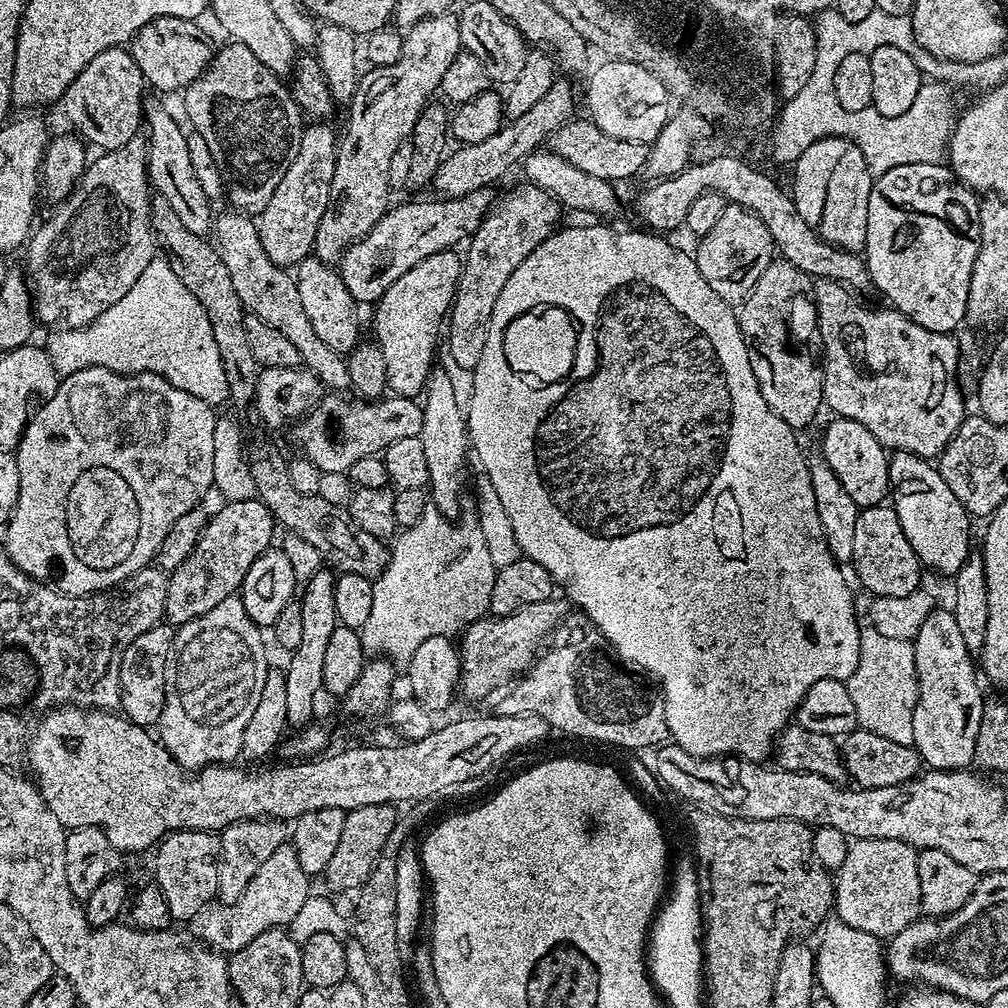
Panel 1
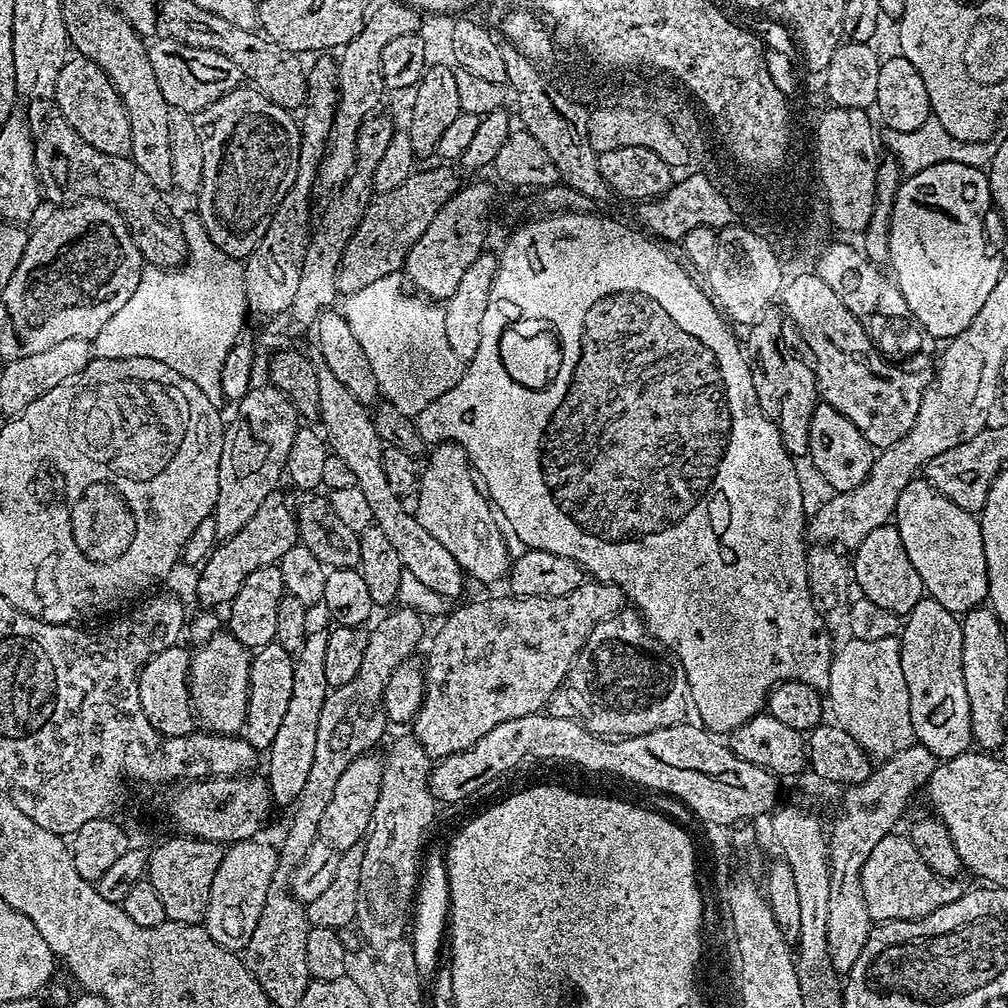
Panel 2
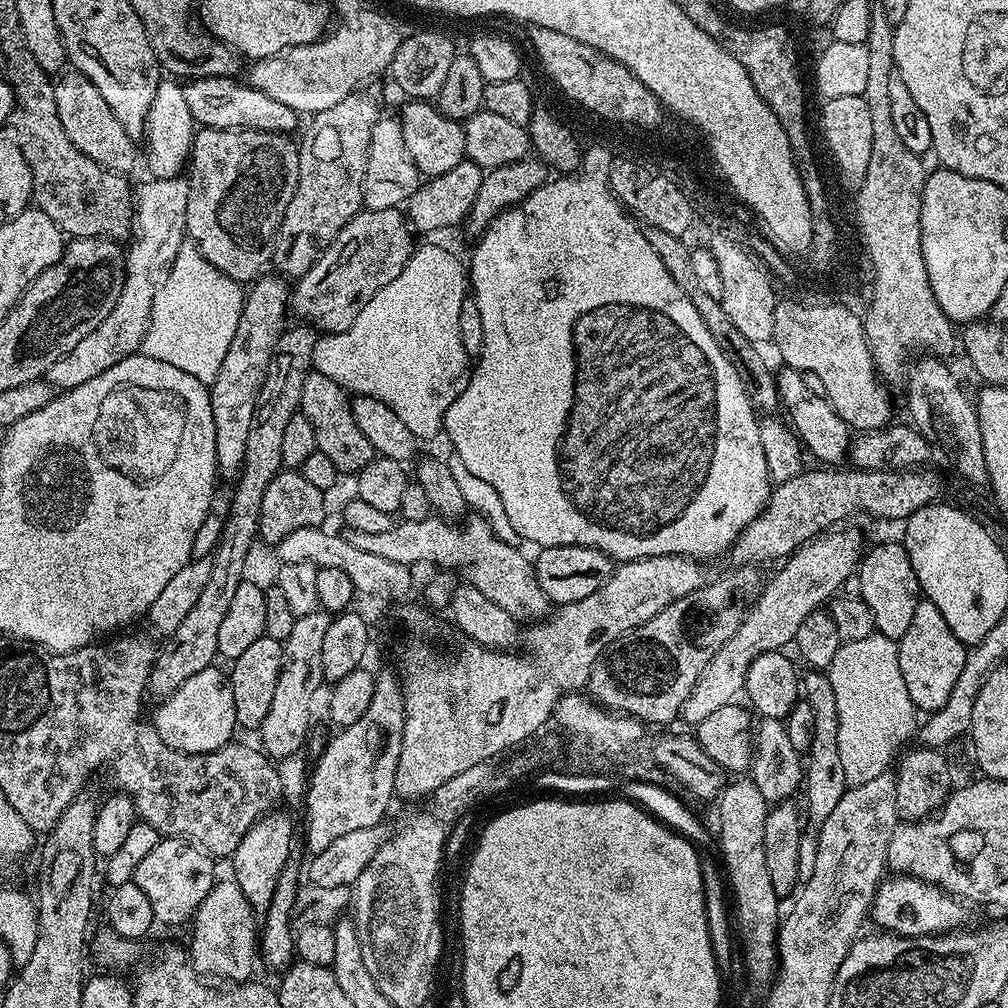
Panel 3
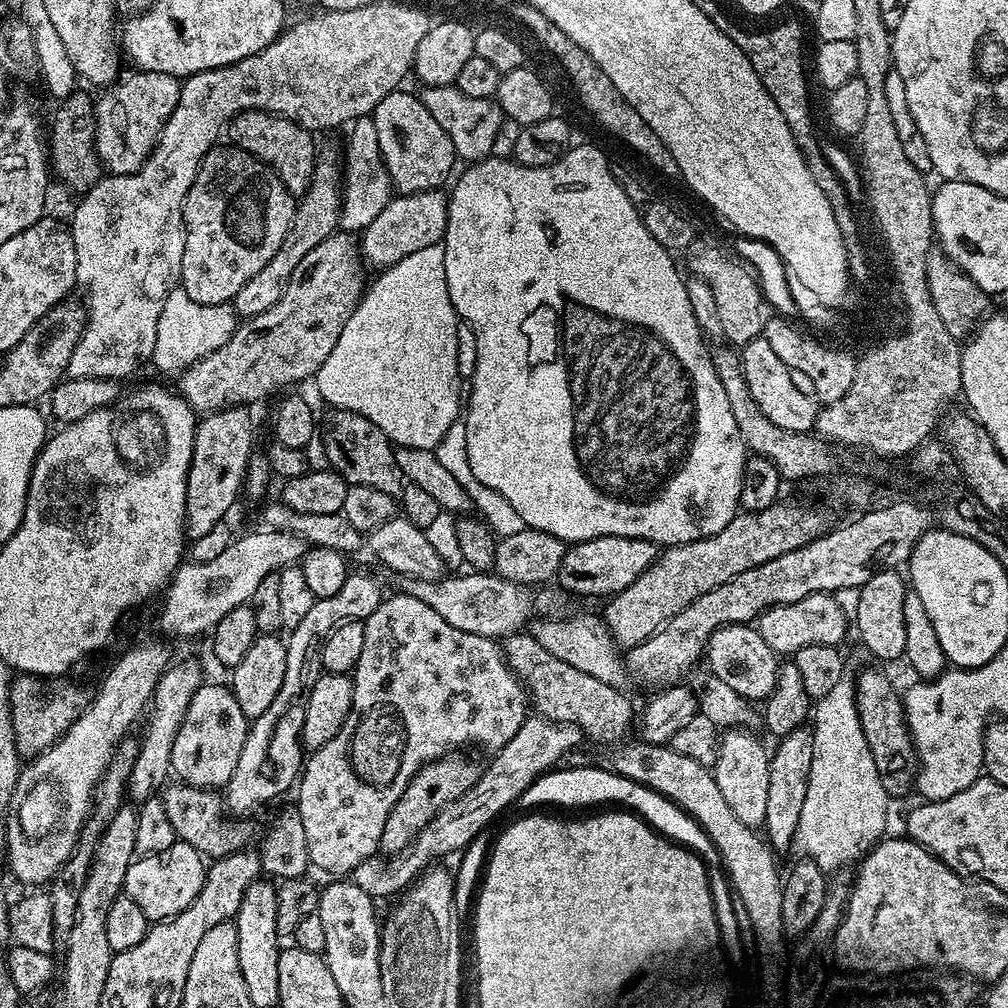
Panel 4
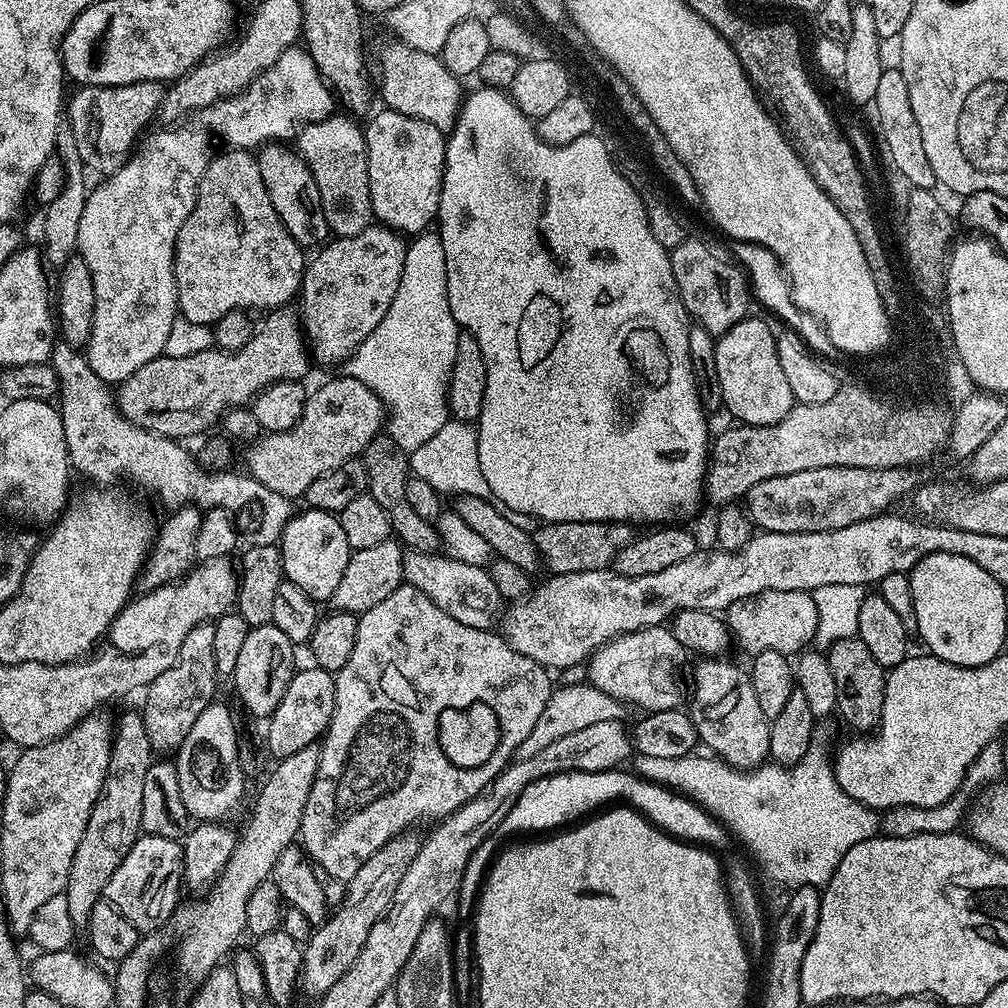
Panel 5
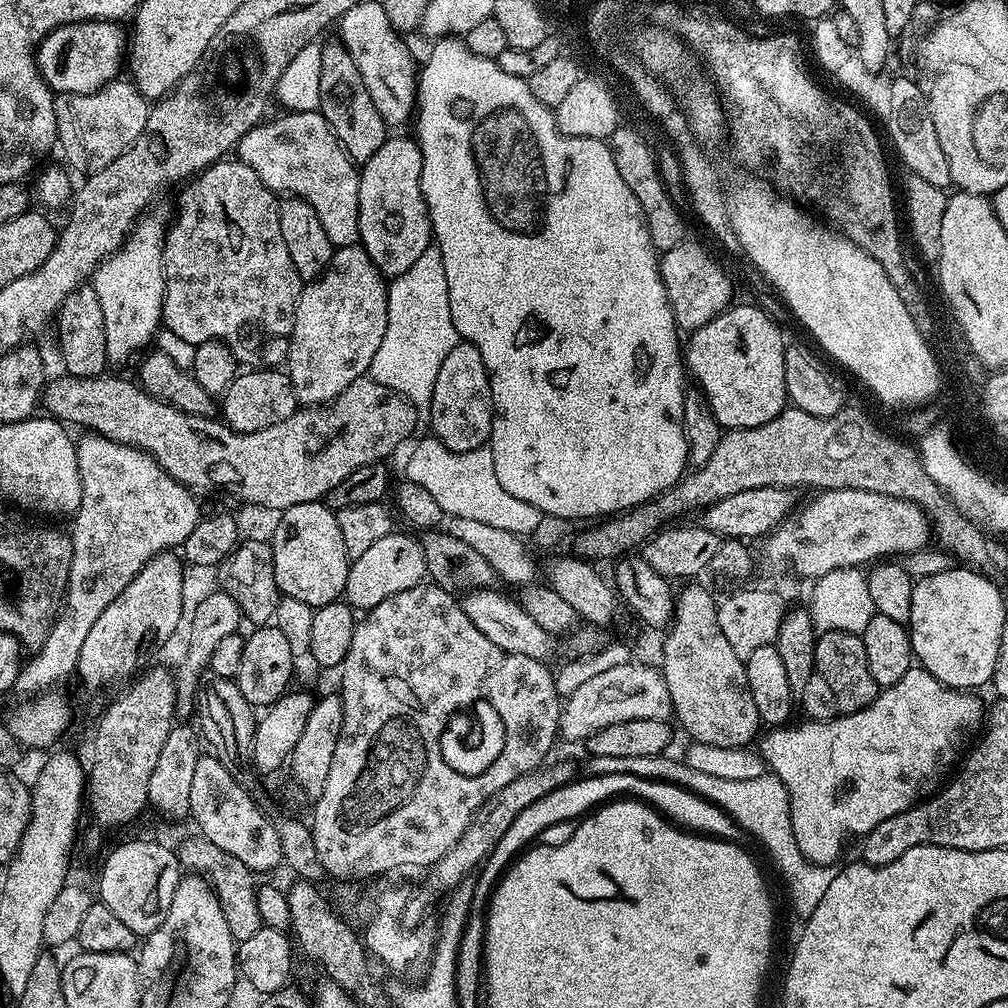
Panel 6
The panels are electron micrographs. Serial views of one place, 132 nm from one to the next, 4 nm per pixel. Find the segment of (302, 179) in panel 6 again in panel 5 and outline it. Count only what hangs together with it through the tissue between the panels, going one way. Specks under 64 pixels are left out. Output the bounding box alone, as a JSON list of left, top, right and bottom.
[294,114,374,236]

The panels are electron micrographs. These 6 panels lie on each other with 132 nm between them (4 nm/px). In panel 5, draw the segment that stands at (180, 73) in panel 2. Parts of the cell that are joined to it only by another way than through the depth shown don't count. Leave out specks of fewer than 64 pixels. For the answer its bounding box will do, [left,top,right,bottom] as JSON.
[258,142,330,246]

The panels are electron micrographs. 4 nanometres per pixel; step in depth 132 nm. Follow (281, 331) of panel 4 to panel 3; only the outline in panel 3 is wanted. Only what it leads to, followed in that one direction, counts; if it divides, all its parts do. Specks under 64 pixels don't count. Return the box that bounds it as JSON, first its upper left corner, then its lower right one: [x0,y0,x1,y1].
[290,208,414,334]

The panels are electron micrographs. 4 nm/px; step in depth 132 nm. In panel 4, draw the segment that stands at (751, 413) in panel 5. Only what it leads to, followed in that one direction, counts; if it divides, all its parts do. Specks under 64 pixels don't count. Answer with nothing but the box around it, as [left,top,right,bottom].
[740,334,821,433]

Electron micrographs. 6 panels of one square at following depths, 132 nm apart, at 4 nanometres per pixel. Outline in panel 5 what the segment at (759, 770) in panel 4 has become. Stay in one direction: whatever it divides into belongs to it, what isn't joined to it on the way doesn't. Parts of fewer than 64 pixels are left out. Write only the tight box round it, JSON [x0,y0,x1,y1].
[688,658,770,770]

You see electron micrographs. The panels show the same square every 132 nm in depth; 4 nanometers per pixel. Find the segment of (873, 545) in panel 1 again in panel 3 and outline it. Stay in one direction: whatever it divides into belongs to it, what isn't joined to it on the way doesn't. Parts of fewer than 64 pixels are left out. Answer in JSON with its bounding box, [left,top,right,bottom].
[858,543,922,642]

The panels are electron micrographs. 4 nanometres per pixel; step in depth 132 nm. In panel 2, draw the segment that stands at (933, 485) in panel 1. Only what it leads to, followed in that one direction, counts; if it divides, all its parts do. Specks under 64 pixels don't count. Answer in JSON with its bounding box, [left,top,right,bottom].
[894,478,988,614]

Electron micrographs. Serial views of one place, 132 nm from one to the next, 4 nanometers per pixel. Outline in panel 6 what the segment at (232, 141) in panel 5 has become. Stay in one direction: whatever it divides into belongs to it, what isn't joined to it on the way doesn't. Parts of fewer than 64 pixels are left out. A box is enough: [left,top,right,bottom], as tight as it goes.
[90,214,166,365]

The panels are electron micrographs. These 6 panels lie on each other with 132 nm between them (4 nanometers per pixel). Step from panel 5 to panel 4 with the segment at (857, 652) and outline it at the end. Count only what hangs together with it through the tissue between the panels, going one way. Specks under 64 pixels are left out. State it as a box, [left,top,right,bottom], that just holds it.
[855,668,918,797]

